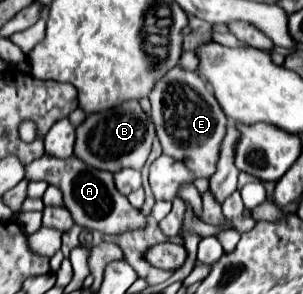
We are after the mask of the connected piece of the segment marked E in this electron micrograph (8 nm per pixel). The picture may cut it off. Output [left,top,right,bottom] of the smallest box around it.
[150,66,228,178]

